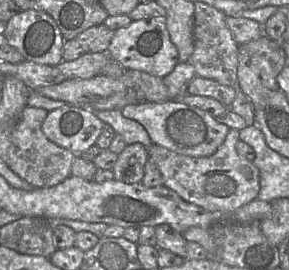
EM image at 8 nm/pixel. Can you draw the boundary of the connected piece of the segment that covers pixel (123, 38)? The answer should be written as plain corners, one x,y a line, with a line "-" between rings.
165,17
133,20
128,26
115,30
108,54
126,70
143,71
160,78
171,73
179,62
178,51
170,39

